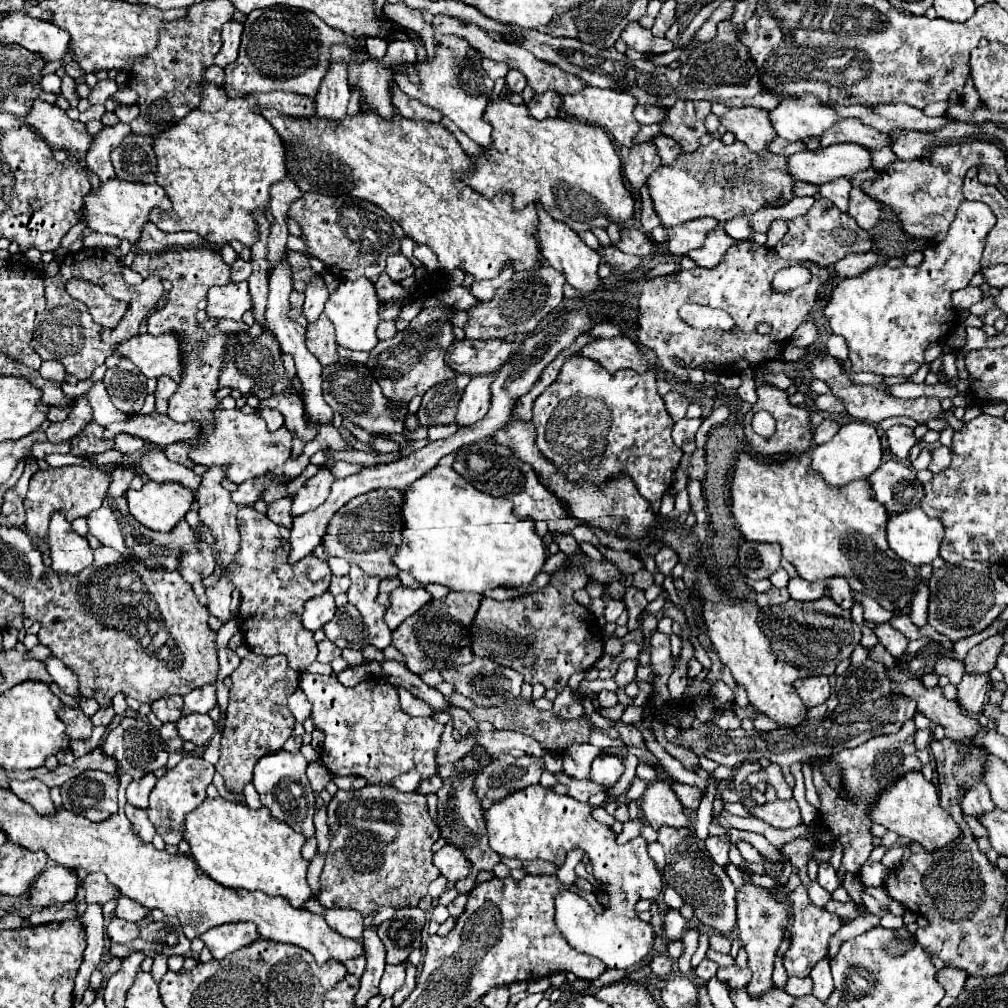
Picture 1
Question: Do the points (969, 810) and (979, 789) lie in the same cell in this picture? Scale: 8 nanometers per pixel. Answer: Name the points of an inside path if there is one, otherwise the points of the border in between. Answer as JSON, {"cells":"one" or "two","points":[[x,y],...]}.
{"cells":"one","points":[[970,800]]}

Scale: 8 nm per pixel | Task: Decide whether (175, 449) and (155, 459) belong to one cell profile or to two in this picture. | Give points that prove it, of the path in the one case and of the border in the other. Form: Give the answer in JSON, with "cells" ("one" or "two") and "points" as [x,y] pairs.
{"cells":"two","points":[[164,450],[166,456],[172,462],[190,467],[196,474],[202,476]]}

